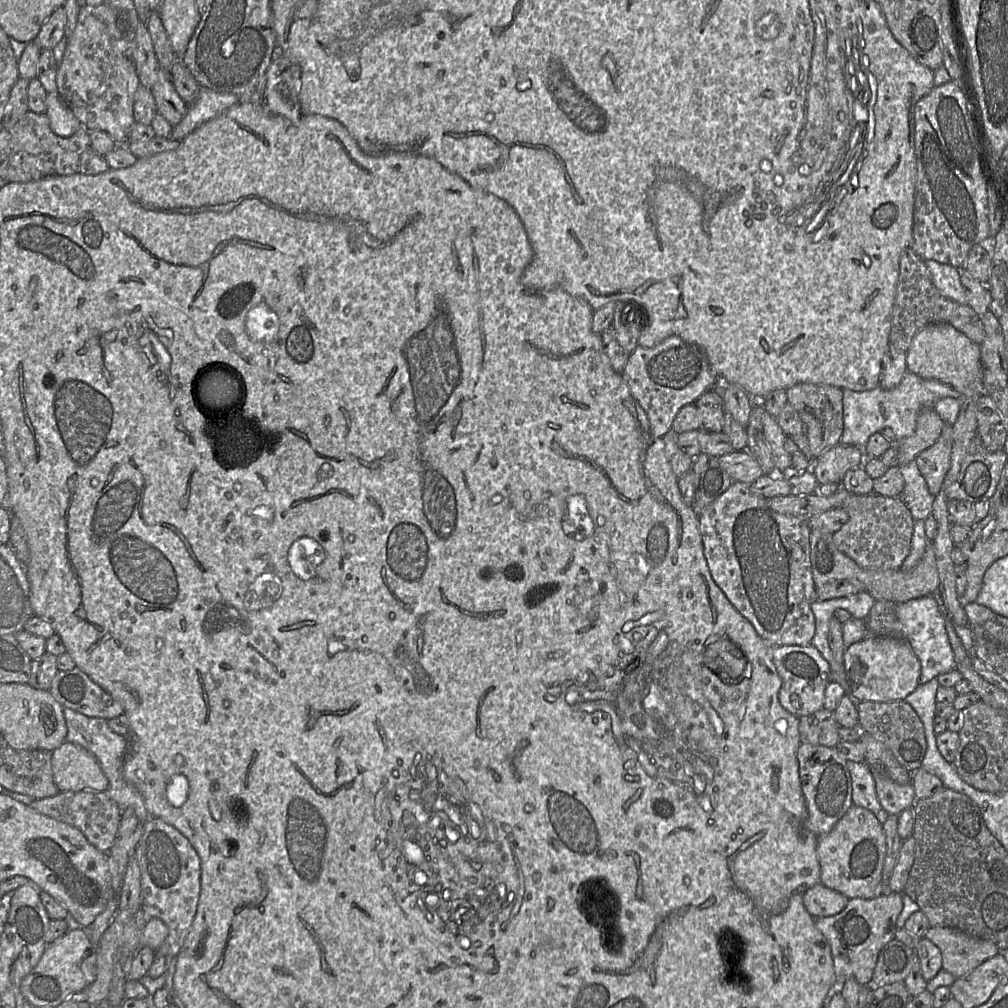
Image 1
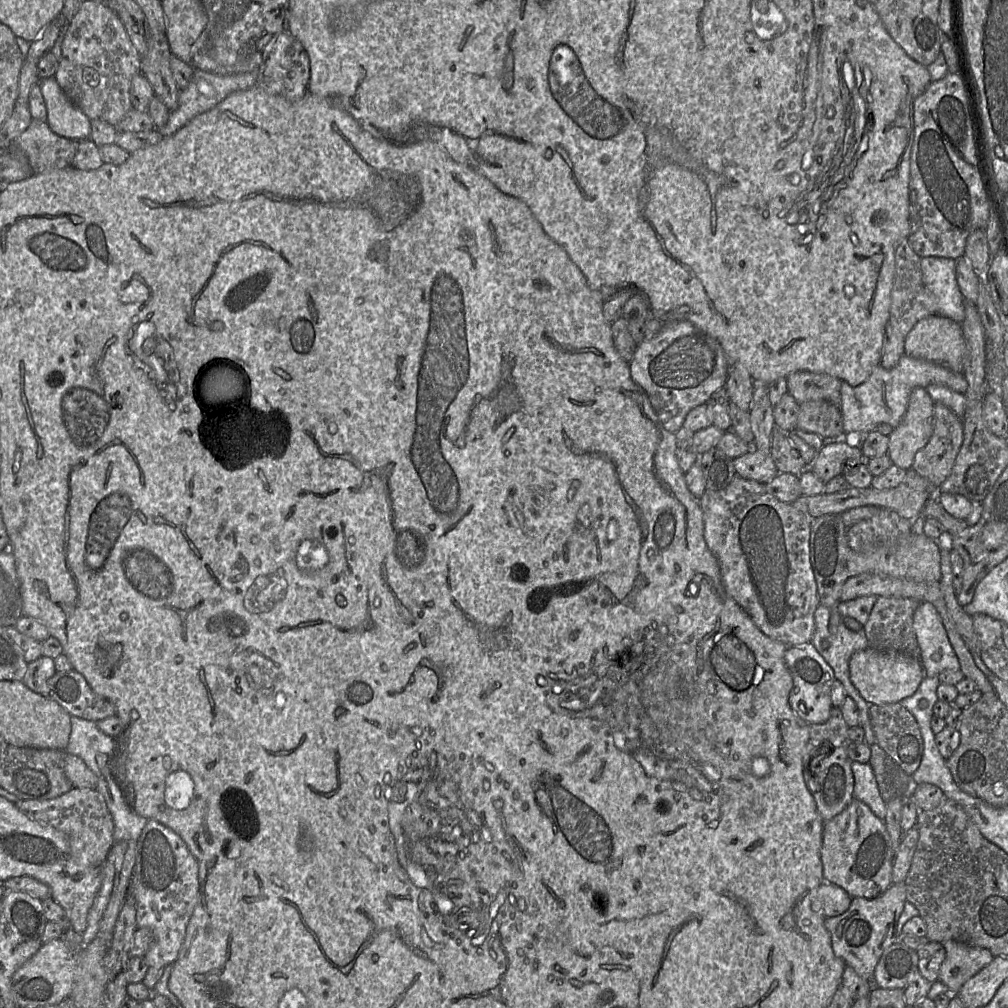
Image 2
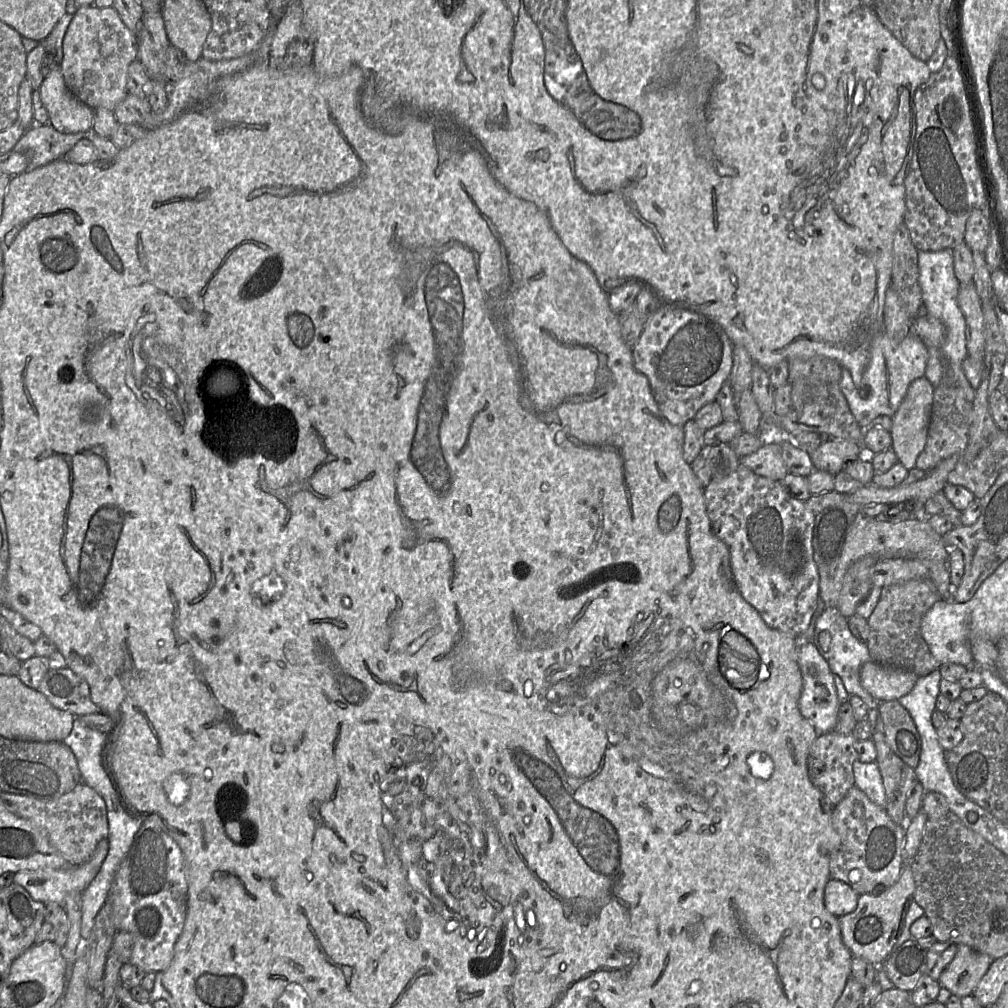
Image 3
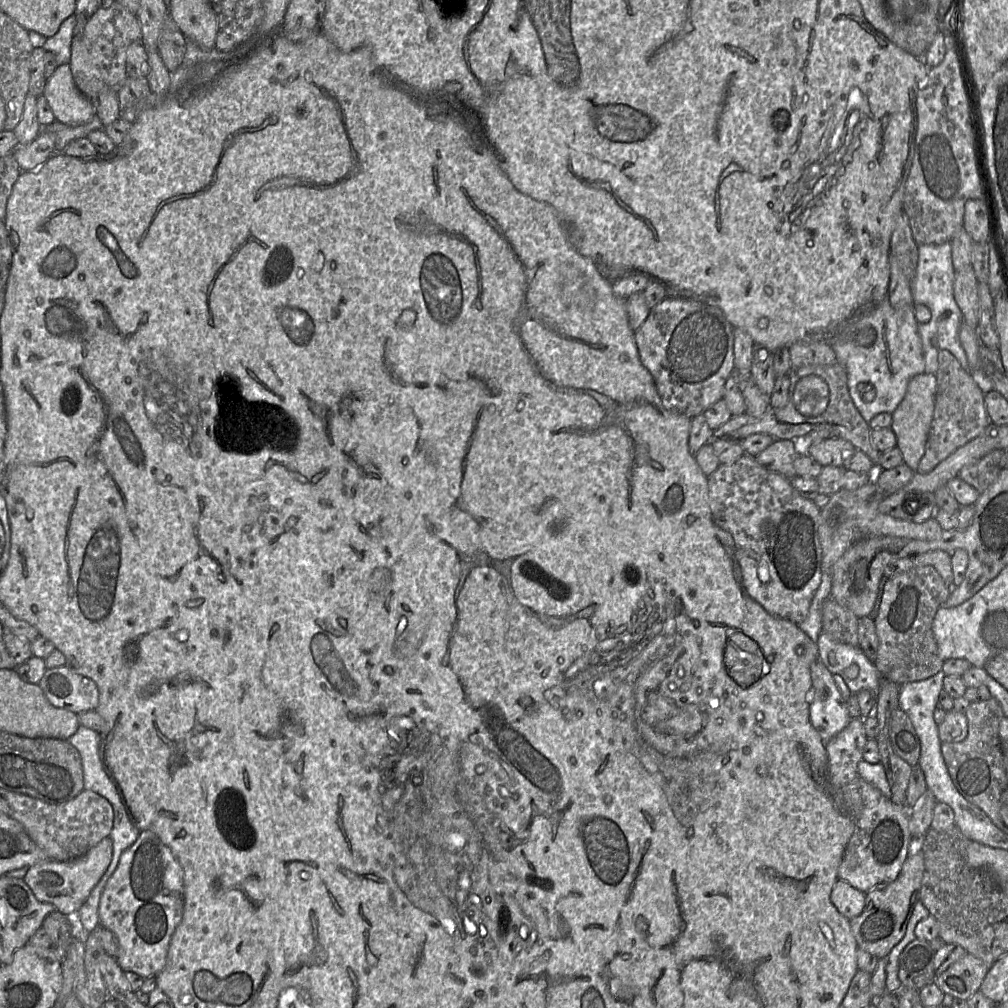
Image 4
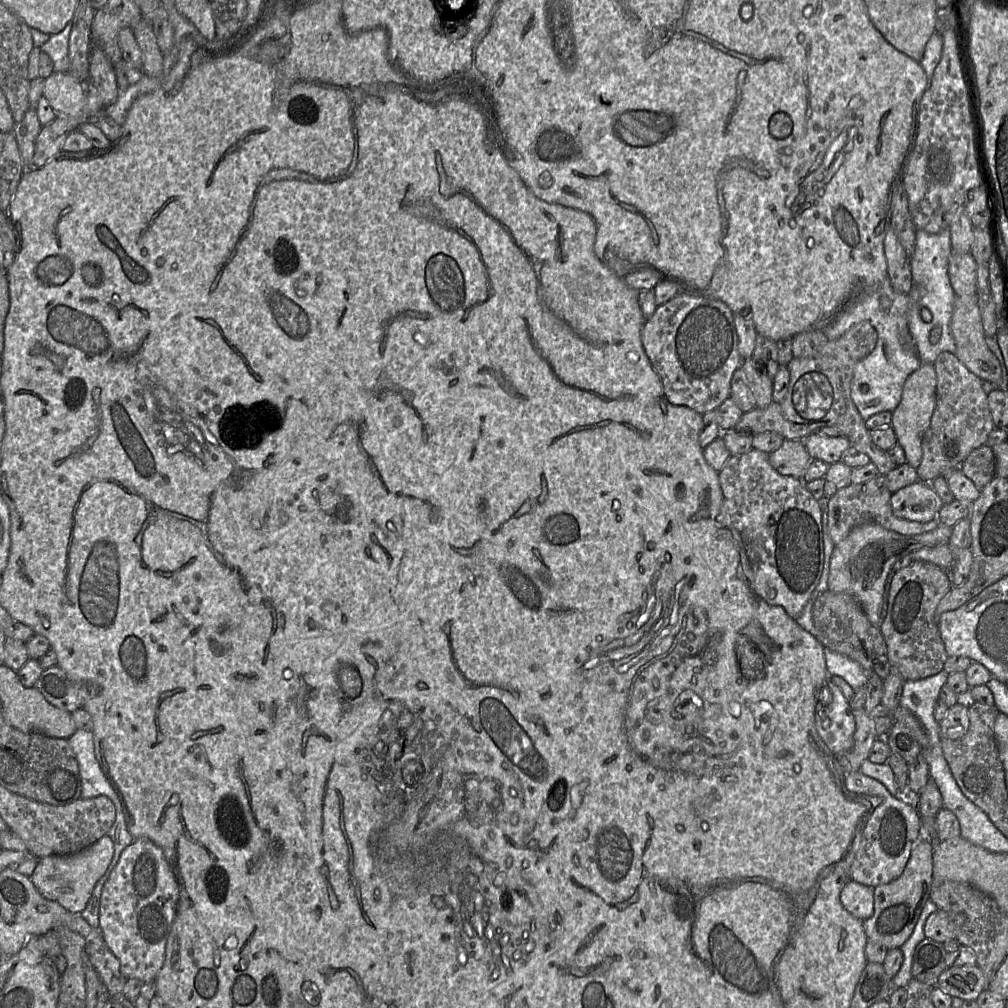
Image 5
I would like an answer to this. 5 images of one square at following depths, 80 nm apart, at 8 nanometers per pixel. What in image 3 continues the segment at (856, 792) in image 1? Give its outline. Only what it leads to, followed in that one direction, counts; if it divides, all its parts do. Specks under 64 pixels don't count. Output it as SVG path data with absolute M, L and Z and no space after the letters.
M856 760L853 764L855 784L875 804L886 808L886 794L879 766L876 762L863 763Z

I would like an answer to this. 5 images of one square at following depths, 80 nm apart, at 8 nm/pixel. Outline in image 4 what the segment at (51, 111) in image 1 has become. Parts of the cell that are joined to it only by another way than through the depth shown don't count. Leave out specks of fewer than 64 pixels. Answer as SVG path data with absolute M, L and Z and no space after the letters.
M68 64L58 66L47 79L43 95L55 119L63 124L77 126L95 117L94 104L77 88Z

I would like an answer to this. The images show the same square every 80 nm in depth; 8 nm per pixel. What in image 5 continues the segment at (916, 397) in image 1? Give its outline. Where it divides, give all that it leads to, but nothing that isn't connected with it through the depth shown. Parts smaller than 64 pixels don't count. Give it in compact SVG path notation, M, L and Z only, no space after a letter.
M887 277L876 290L866 291L852 304L848 301L843 310L822 328L827 340L840 338L852 326L863 321L869 321L877 331L878 339L874 350L855 365L851 382L851 398L864 421L882 411L893 412L901 401L906 379L921 365L916 351L905 349L901 344L901 336L910 333L908 305L908 294L897 292Z

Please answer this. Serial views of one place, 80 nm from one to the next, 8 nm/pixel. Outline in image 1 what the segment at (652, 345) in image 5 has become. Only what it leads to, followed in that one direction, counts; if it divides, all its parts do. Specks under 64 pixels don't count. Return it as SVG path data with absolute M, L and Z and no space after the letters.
M670 336L652 348L638 346L631 354L622 372L633 398L643 408L652 433L663 437L671 430L679 410L694 402L718 383L716 373L711 369L705 352L698 346Z

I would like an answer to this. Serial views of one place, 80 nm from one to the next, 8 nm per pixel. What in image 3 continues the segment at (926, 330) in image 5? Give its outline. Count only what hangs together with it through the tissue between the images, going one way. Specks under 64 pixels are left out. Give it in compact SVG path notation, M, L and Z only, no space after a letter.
M953 249L940 251L918 251L919 284L922 290L923 303L928 314L938 318L946 327L946 338L940 348L928 348L928 361L925 377L936 388L944 376L944 364L952 369L952 381L963 389L968 401L973 402L975 390L971 387L963 372L963 361L968 356L966 347L966 322L962 310L958 305L960 282L954 272Z

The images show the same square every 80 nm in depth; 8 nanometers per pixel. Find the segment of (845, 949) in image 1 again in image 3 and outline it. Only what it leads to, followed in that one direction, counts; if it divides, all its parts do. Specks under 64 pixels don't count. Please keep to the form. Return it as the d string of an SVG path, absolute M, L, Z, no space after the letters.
M906 863L901 875L892 886L879 894L862 894L858 898L856 909L839 918L842 940L853 957L862 958L877 966L887 958L897 943L897 939L905 927L905 918L913 900L915 881Z

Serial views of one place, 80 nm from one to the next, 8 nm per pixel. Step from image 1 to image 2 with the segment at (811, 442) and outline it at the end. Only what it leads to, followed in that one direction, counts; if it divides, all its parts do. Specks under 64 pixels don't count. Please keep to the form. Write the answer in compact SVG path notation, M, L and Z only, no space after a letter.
M797 371L787 376L787 392L798 404L823 400L841 409L841 382L840 379L828 374Z

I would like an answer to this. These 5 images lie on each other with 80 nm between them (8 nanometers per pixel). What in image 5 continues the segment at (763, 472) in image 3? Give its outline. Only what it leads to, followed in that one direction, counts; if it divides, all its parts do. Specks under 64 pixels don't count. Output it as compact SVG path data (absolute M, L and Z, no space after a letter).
M785 439L776 451L769 453L769 463L780 474L803 478L813 459L799 440Z

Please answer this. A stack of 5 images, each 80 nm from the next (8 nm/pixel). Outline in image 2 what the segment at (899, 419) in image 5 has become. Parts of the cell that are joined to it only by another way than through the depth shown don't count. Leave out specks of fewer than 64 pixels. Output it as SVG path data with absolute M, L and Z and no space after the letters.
M916 387L900 424L889 436L888 456L904 470L913 469L916 453L924 448L933 433L934 402L926 388Z

